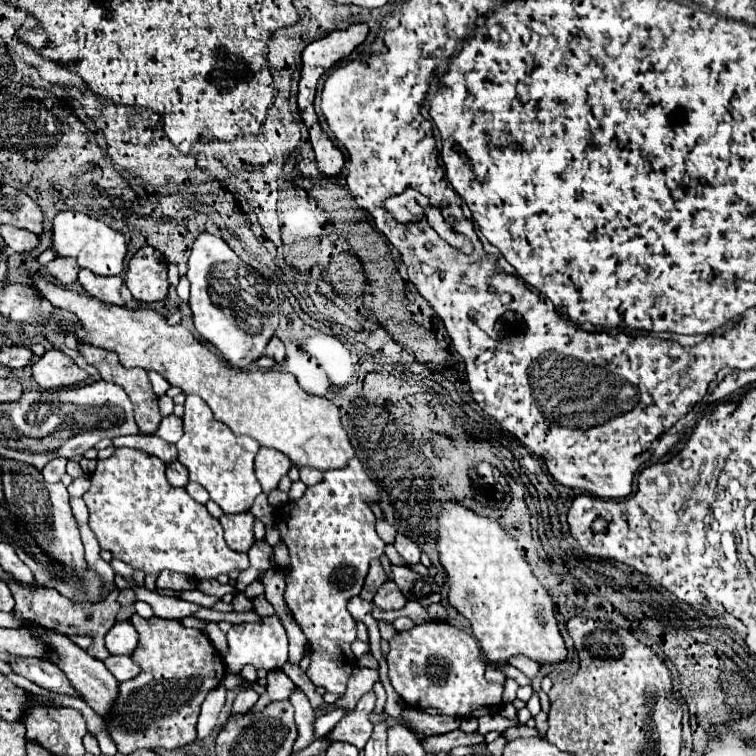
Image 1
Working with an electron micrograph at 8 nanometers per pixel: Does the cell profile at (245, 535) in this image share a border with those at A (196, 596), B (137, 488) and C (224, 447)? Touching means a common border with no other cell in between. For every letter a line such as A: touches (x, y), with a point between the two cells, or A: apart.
A: apart
B: touches (225, 540)
C: touches (237, 512)

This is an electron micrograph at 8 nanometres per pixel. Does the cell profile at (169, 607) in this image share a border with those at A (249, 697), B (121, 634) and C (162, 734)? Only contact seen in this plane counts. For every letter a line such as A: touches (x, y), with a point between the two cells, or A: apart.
A: apart
B: apart
C: touches (166, 618)

